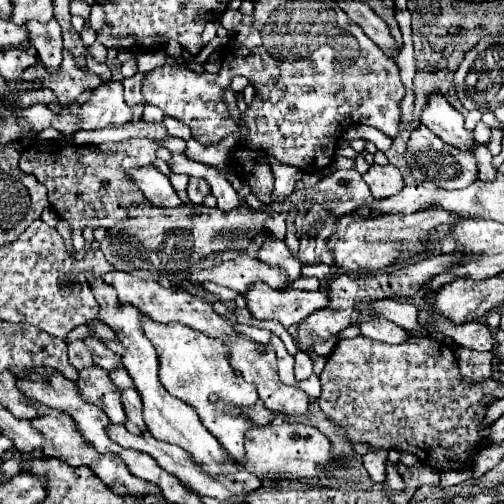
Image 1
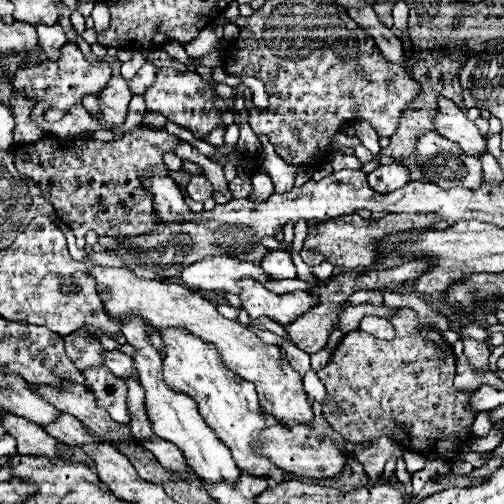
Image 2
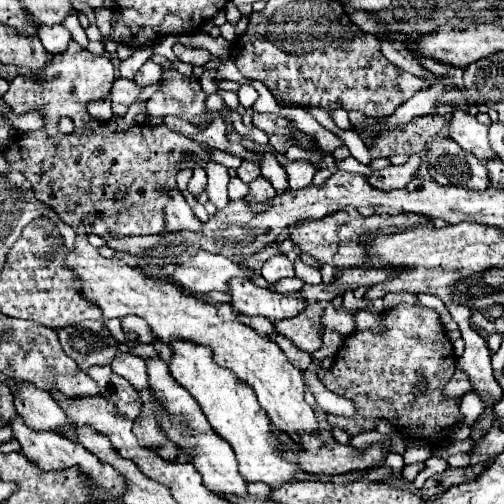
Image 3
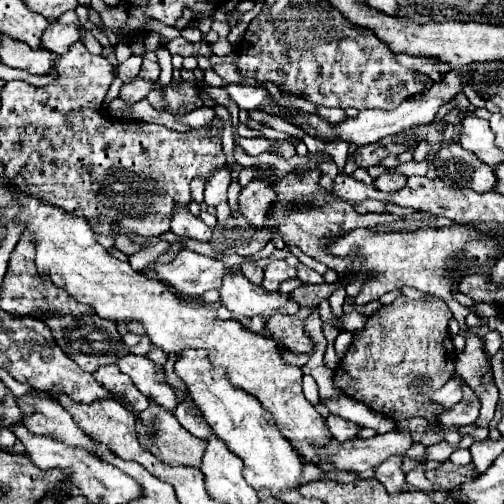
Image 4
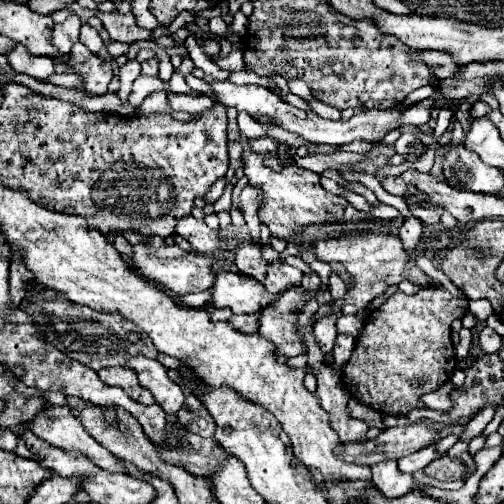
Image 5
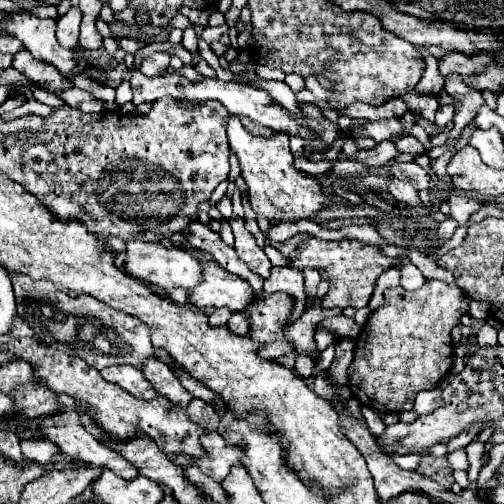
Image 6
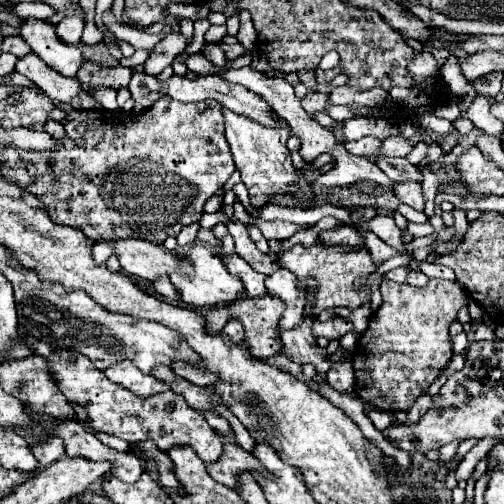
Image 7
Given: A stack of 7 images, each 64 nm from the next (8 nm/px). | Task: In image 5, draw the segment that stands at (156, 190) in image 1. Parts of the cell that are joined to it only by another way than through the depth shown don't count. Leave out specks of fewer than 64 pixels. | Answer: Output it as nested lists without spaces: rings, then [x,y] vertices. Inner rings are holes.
[[[184,216],[184,220],[180,220],[176,224],[176,234],[184,236],[196,252],[212,252],[212,250],[222,250],[222,246],[218,244],[218,238],[214,236],[216,232],[210,230],[204,220],[196,220],[194,216]]]

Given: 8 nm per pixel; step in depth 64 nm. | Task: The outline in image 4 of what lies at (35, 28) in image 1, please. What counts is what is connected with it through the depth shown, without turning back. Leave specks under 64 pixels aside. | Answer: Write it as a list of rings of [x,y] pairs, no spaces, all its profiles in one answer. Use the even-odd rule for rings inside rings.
[[[60,22],[50,24],[44,30],[42,46],[54,54],[66,54],[68,48],[78,40],[78,28],[76,26],[64,26]]]

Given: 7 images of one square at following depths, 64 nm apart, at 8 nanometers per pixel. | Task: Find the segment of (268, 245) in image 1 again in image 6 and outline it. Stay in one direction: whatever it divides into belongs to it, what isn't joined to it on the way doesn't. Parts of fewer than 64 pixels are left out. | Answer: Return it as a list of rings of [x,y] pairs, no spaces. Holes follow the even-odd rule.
[[[272,266],[270,270],[270,278],[264,280],[264,292],[288,292],[294,296],[294,312],[290,316],[290,320],[296,320],[302,316],[304,304],[306,304],[306,296],[304,296],[304,276],[302,272],[296,272],[296,268],[288,268],[288,266]]]

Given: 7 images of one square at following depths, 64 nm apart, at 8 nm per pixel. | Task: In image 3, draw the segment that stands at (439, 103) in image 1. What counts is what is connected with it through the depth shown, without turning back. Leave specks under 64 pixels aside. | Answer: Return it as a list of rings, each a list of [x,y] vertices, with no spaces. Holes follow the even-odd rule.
[[[454,108],[448,126],[448,138],[458,142],[466,152],[472,152],[482,162],[496,158],[494,150],[488,144],[488,128],[480,124],[474,116],[460,108]]]

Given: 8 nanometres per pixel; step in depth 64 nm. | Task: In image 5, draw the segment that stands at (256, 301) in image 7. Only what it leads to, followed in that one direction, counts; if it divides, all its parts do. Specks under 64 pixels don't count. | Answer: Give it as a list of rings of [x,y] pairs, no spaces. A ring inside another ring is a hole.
[[[292,288],[278,294],[278,302],[260,312],[258,334],[272,340],[278,356],[298,356],[308,348],[298,332],[298,314],[308,302],[304,288]]]

